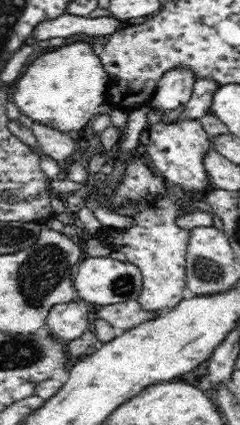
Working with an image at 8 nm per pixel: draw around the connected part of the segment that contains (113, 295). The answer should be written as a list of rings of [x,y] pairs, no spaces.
[[[88,257],[79,264],[75,274],[76,297],[87,303],[105,307],[121,302],[138,301],[143,291],[143,274],[137,265],[127,262],[119,262],[111,257]]]

